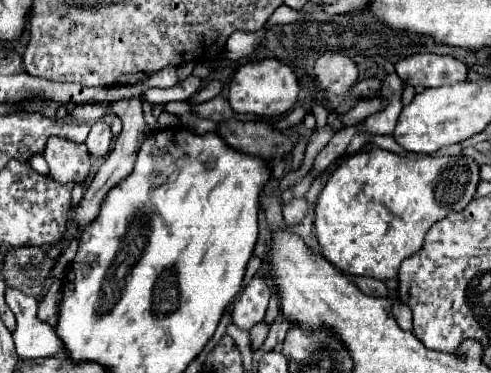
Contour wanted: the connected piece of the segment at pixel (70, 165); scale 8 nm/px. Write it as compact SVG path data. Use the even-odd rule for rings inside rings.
M50 137L44 149L50 177L58 183L82 183L90 173L90 155L86 143L76 143L64 137Z

